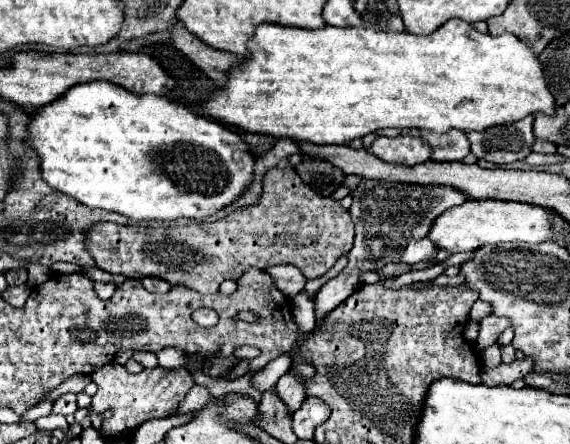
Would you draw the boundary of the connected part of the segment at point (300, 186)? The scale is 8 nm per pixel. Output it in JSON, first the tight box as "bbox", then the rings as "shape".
{"bbox":[85,166,353,294],"shape":[[[273,166],[263,176],[263,192],[259,202],[253,206],[243,206],[233,210],[217,222],[199,222],[191,226],[119,226],[113,222],[97,222],[85,230],[85,250],[93,256],[97,268],[123,274],[127,278],[159,276],[169,284],[185,284],[191,290],[201,294],[213,294],[219,290],[219,284],[227,278],[239,278],[241,272],[249,266],[265,270],[267,266],[291,264],[297,266],[307,280],[319,278],[331,270],[337,258],[349,252],[353,246],[353,222],[347,210],[333,198],[323,198],[313,192],[289,166]]]}

